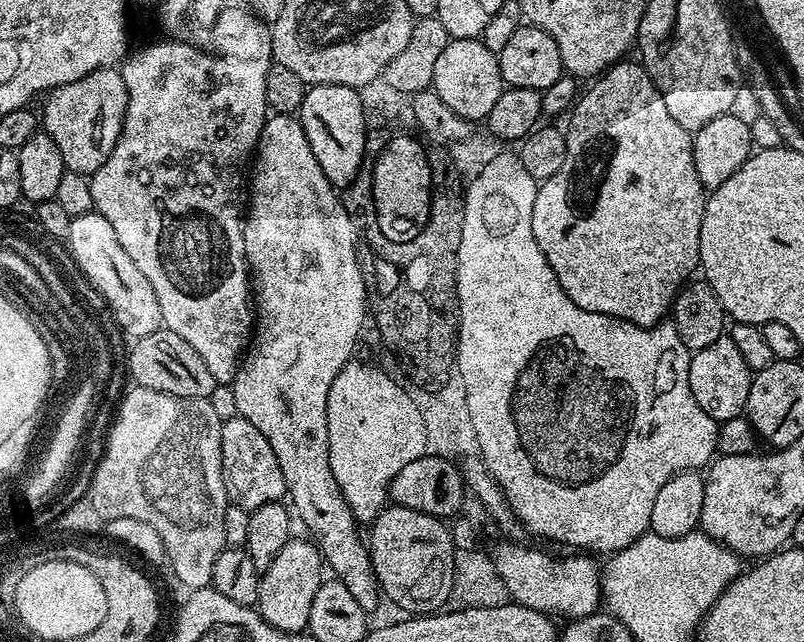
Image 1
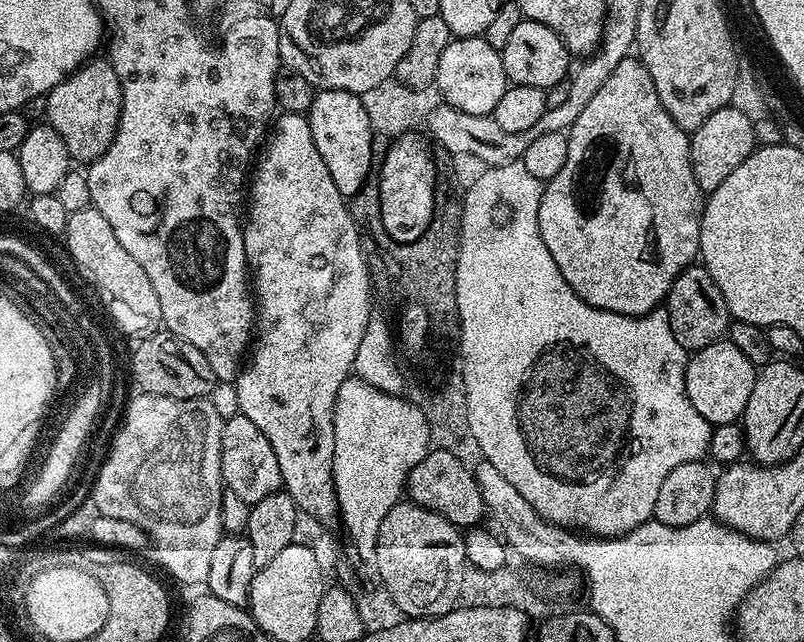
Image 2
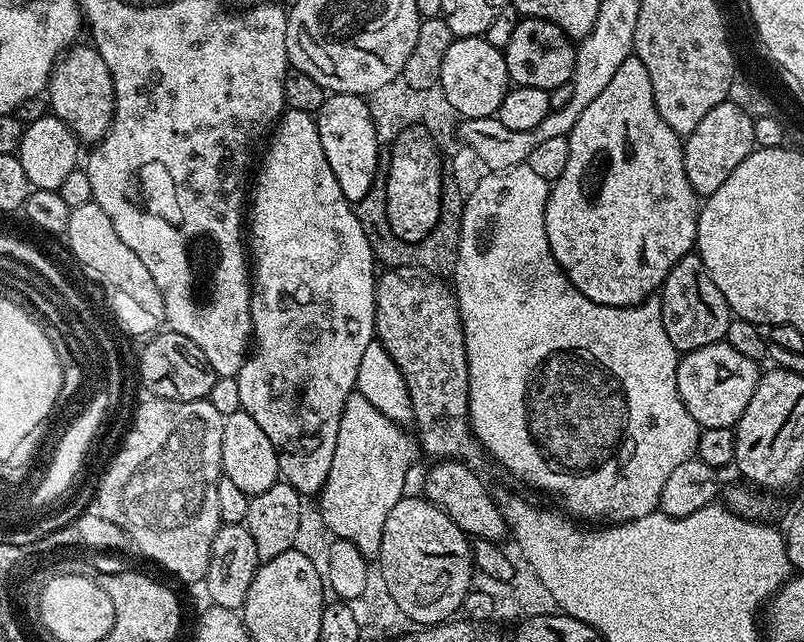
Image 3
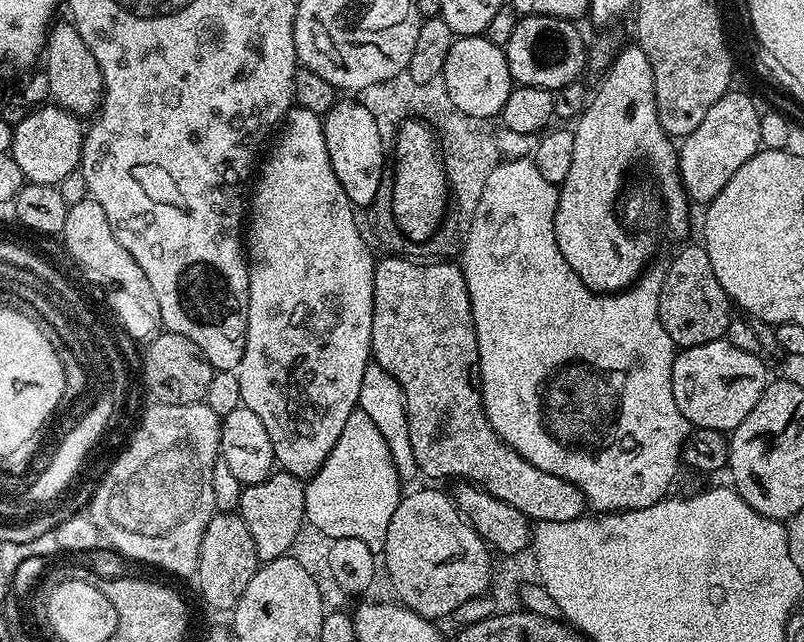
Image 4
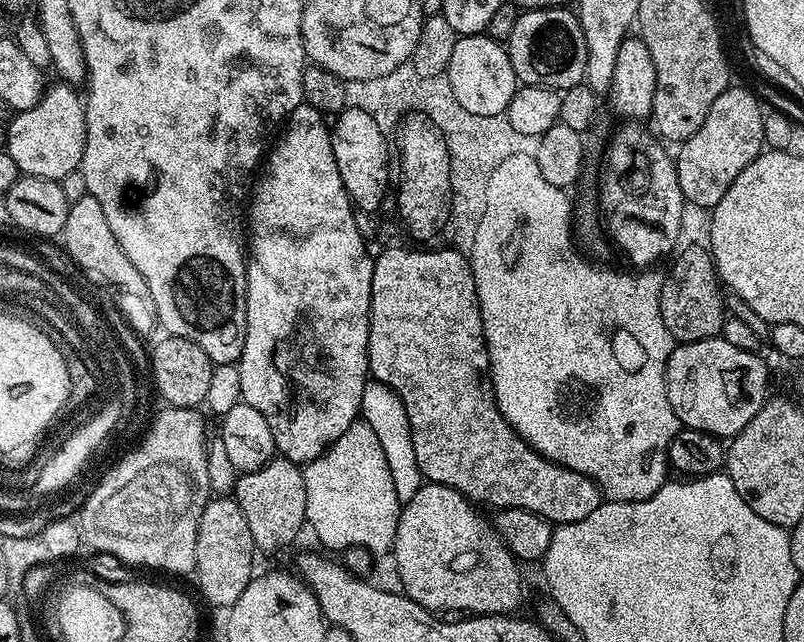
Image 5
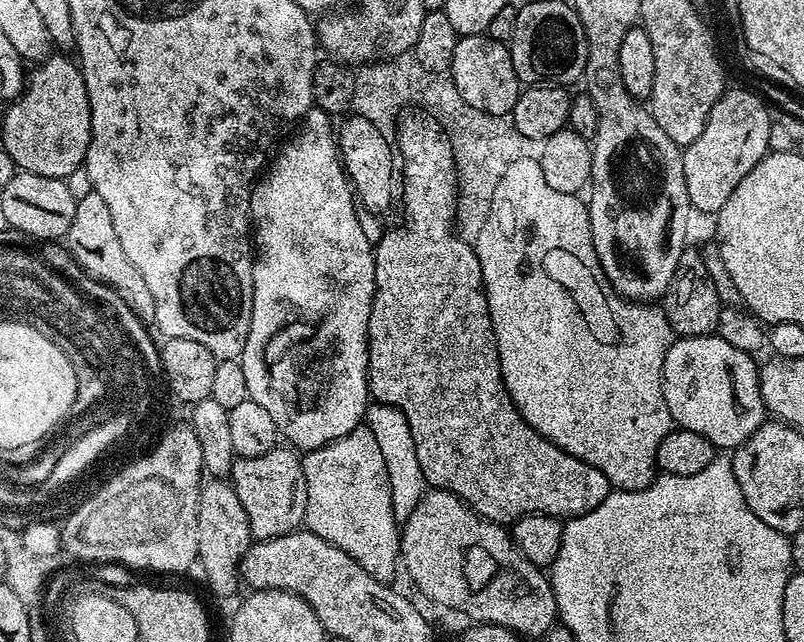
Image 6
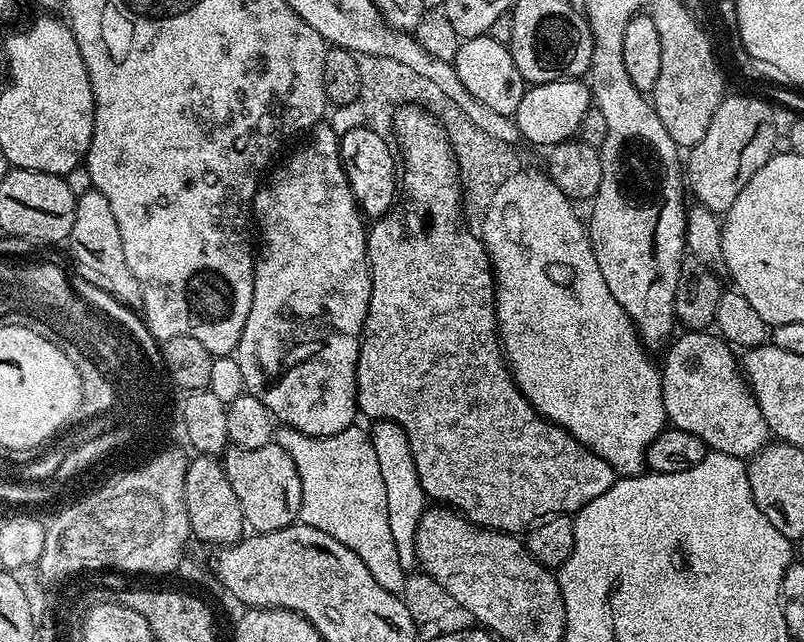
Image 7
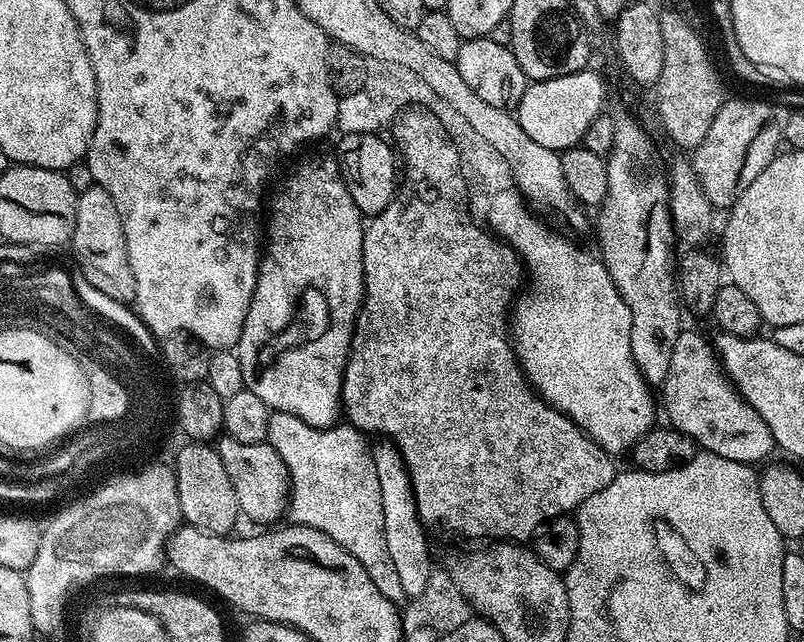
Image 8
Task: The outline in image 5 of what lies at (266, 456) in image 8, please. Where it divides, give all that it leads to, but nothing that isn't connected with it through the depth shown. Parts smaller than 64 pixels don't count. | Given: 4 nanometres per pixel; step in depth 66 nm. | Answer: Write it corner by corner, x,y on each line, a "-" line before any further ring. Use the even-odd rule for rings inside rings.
274,458
266,466
253,472
241,472
236,477
234,491
236,505
246,514
246,526
254,538
257,549
276,552
284,548
305,527
306,482
304,469
292,460

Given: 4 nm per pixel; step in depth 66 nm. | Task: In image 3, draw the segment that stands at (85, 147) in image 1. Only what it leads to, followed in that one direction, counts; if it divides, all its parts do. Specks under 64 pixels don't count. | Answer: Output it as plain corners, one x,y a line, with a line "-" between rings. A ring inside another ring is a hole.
88,42
69,48
52,69
46,99
51,115
57,116
76,135
77,141
95,145
111,128
116,105
114,82
106,62
102,62
102,54
98,54
98,50

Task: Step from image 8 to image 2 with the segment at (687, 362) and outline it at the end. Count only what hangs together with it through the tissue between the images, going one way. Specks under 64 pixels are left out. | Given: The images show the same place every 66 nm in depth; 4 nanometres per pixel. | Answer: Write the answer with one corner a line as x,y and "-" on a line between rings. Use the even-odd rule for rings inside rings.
725,338
689,355
684,371
686,394
694,410
698,410
709,424
734,424
743,417
746,402
750,402
750,390
754,390
756,374
757,369
752,367
746,354

